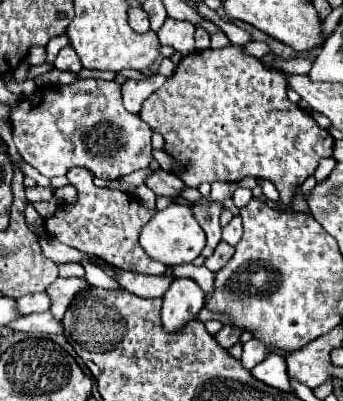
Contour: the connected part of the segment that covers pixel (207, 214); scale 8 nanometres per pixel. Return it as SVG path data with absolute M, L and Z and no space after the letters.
M207 196L199 202L195 202L195 206L193 206L193 214L207 234L207 246L201 252L201 256L205 256L205 258L209 258L215 252L217 244L221 242L221 224L219 224L221 208L223 208L221 202L211 202L211 200L207 200Z

